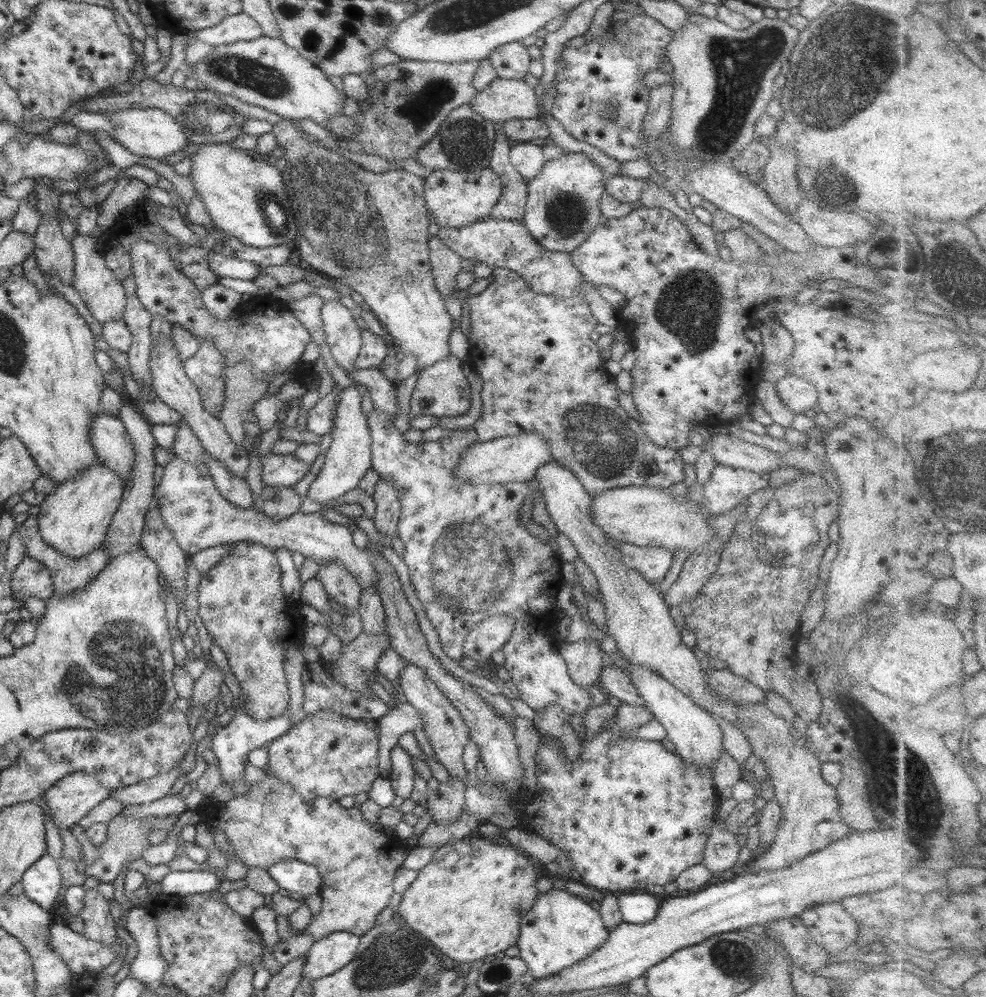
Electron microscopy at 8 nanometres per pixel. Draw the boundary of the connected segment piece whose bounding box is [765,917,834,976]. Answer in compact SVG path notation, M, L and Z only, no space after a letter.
M798 917L786 918L772 923L766 924L766 935L770 938L776 938L780 940L780 944L786 947L787 954L793 961L793 969L801 969L804 972L808 972L808 975L816 975L818 970L824 970L831 962L831 958L834 957L824 947L818 946L813 940L812 936L808 933L806 926L801 922Z

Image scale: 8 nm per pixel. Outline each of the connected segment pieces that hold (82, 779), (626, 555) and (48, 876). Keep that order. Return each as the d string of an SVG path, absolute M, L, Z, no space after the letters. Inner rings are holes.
M75 772L67 774L56 781L48 790L43 793L46 800L46 812L50 814L60 830L68 829L77 822L95 806L98 806L103 800L110 797L114 791L104 786L96 777L85 772Z
M622 543L617 544L622 556L622 563L634 569L649 582L659 584L666 572L671 568L674 552L666 547L633 546Z
M46 853L29 866L21 878L24 886L23 895L44 910L57 909L56 902L59 900L58 895L62 887L62 875L57 861Z

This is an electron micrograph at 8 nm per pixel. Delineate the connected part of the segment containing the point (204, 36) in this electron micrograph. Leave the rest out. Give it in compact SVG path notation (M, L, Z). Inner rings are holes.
M243 13L226 16L217 25L195 31L195 38L214 47L254 40L262 35L262 27L253 18Z

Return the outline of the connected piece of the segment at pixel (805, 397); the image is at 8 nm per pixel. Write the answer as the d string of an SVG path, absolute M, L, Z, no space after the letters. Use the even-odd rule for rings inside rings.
M787 374L781 381L776 382L776 392L786 403L786 408L794 414L804 414L818 403L817 387L805 379Z

